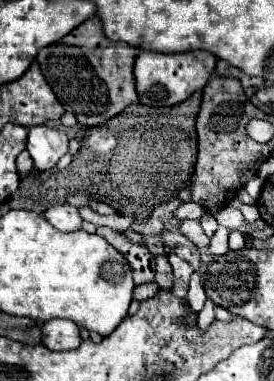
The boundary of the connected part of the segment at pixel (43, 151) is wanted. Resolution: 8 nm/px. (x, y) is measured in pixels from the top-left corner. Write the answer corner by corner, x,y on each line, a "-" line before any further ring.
45,125
31,127
27,151
35,163
35,169
49,171
67,153
67,135

